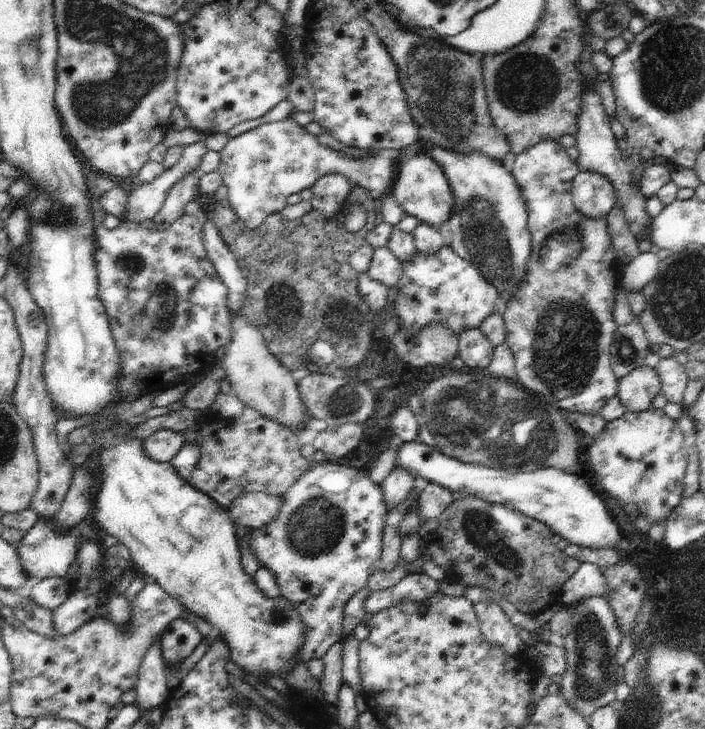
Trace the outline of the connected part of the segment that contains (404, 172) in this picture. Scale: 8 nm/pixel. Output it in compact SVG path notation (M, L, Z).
M413 156L413 158L403 158L397 160L397 178L389 190L393 200L405 210L407 216L415 216L421 220L421 224L429 224L433 228L441 226L443 222L449 222L453 216L453 206L455 206L455 196L451 190L451 184L447 176L443 174L441 166L427 156Z

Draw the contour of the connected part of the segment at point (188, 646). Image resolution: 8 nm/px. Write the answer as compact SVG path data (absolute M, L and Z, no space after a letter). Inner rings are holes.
M181 616L177 620L173 620L161 636L161 644L163 644L163 658L167 662L167 670L171 670L171 666L175 662L187 660L193 650L197 648L197 644L201 642L201 634L197 632L197 628L189 622L185 622Z

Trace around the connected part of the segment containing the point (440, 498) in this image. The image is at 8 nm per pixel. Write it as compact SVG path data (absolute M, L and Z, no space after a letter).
M427 484L427 488L419 492L419 498L417 498L419 520L421 520L419 528L423 528L427 520L435 520L449 504L455 502L455 496L459 498L459 494L453 494L439 484Z

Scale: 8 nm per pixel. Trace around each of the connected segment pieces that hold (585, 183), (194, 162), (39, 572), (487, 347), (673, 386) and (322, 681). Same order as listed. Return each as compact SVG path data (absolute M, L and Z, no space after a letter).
M579 172L571 184L575 210L591 220L605 220L617 204L611 184L595 172Z
M205 142L187 144L183 148L183 156L177 160L177 164L173 168L165 170L153 182L141 184L133 192L129 192L127 204L125 204L125 214L123 214L121 220L149 226L151 220L161 210L161 206L165 204L167 194L169 194L169 188L175 182L179 182L181 178L185 178L189 172L195 172L199 168L201 158L203 158L205 152L209 152L209 148L207 148Z
M87 518L77 530L71 530L71 534L61 536L55 530L53 520L39 520L37 526L33 526L33 530L23 538L19 552L23 558L23 568L27 570L29 578L39 578L39 580L51 580L51 578L67 578L69 566L73 564L73 560L77 560L81 544L85 540L91 542L101 542L103 540L103 532L99 530L99 526L93 522L93 518Z
M479 328L463 330L461 334L457 334L457 338L459 338L457 356L461 356L465 366L469 366L469 368L487 368L489 366L495 346L489 342L489 338Z
M669 356L669 358L661 358L655 366L655 374L659 376L661 382L661 394L665 398L665 402L677 402L683 404L683 390L687 386L687 374L685 374L685 366L677 362L677 356Z
M335 642L323 654L323 674L319 676L319 690L323 692L323 700L331 706L337 706L337 694L341 688L341 668L343 668L343 646Z

